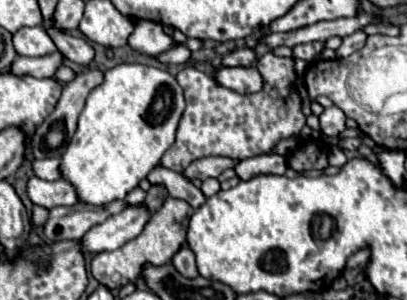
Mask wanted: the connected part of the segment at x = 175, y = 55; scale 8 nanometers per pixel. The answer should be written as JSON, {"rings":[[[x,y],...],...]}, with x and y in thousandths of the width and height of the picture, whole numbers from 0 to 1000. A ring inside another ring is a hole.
{"rings":[[[432,153],[418,173],[403,173],[383,187],[393,207],[428,207],[428,213],[452,213],[467,200],[467,167],[457,153]]]}

